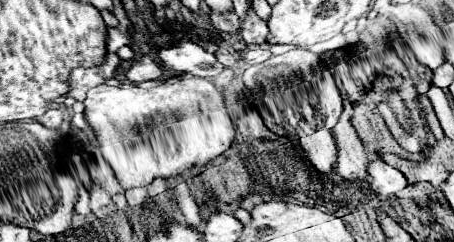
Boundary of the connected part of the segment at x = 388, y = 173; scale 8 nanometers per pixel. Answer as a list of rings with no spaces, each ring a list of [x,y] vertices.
[[[373,160],[369,164],[369,176],[371,176],[371,188],[381,196],[393,196],[395,192],[403,190],[407,186],[407,178],[393,166],[385,164],[383,160]]]

